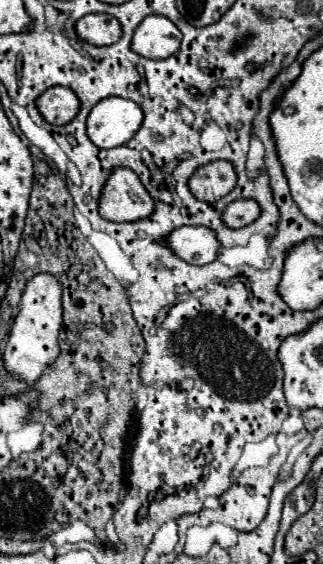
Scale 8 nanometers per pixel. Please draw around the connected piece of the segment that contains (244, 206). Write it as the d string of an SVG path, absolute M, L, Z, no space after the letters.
M238 199L238 201L232 201L224 213L222 213L222 223L230 229L240 229L240 227L246 227L250 225L252 221L256 221L260 215L260 207L256 201L252 199Z

